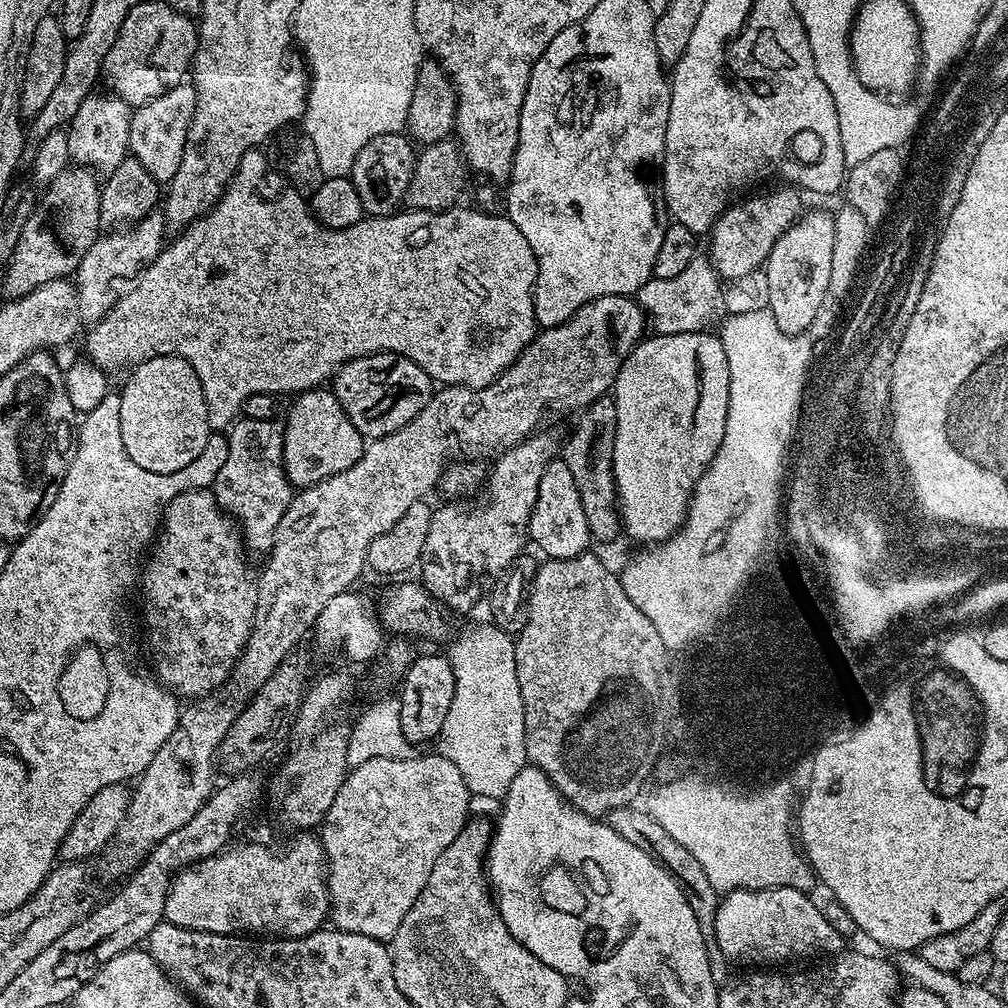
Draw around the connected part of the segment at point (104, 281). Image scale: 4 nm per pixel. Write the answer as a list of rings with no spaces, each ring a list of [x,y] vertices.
[[[157,210],[123,230],[112,230],[107,234],[101,234],[94,242],[94,246],[86,250],[86,258],[82,258],[74,273],[78,310],[80,319],[85,325],[96,324],[116,305],[118,296],[117,293],[112,293],[112,283],[115,280],[131,281],[139,276],[146,266],[150,266],[154,258],[158,258],[166,243],[164,232],[166,233],[164,213]]]

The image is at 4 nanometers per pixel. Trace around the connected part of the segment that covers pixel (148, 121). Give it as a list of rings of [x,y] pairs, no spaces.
[[[185,82],[158,94],[150,102],[139,105],[131,113],[129,122],[129,153],[150,173],[161,186],[167,186],[182,166],[182,154],[186,150],[188,131],[196,109],[196,89]]]

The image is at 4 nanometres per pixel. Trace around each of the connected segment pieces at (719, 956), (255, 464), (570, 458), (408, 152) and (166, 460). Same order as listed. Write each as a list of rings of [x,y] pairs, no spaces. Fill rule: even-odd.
[[[629,806],[610,810],[606,817],[606,823],[614,830],[618,830],[618,834],[622,834],[622,838],[626,838],[626,842],[631,842],[633,846],[639,846],[652,853],[664,865],[666,871],[680,883],[680,887],[686,894],[686,902],[690,902],[690,910],[694,910],[694,918],[698,918],[698,930],[702,930],[702,938],[706,942],[710,974],[717,986],[729,983],[730,965],[728,959],[722,954],[716,937],[716,907],[720,905],[721,897],[714,890],[714,886],[710,886],[710,878],[706,878],[698,858],[694,858],[694,854],[690,854],[690,850],[686,850],[686,846],[674,842],[674,838],[670,838],[670,834],[666,834],[666,829],[661,824],[654,822],[654,818],[647,810],[643,807],[636,807]]]
[[[240,418],[231,425],[227,438],[226,463],[222,465],[222,470],[218,470],[218,478],[210,490],[216,495],[216,500],[220,503],[221,508],[239,523],[245,549],[249,553],[267,554],[274,546],[274,534],[278,530],[278,522],[282,522],[282,514],[286,514],[294,495],[293,486],[284,469],[284,425],[279,419]]]
[[[611,395],[598,398],[575,417],[576,425],[562,446],[562,459],[570,466],[574,486],[578,486],[578,498],[582,498],[582,510],[586,510],[586,526],[590,526],[593,541],[612,540],[621,535],[620,505],[616,495],[614,478],[614,438],[618,410]]]
[[[399,132],[378,134],[378,138],[370,138],[370,142],[358,150],[350,178],[354,182],[354,190],[358,190],[358,198],[362,198],[362,206],[368,216],[391,216],[404,204],[417,155],[413,141]]]
[[[160,355],[147,359],[138,367],[131,369],[128,380],[121,387],[119,400],[119,430],[126,452],[138,466],[150,473],[172,474],[190,466],[202,454],[203,447],[209,442],[212,429],[209,426],[209,408],[206,406],[205,392],[198,374],[181,356]]]

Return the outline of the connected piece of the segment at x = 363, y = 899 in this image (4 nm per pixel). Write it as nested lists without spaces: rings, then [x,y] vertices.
[[[413,754],[401,760],[370,758],[370,762],[351,769],[318,828],[326,861],[331,923],[341,932],[391,941],[398,926],[402,926],[402,918],[406,918],[410,906],[414,906],[418,894],[422,894],[430,870],[434,870],[434,862],[468,823],[468,807],[472,803],[474,797],[458,766],[439,754]]]

